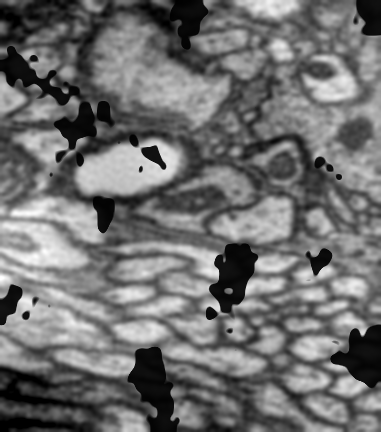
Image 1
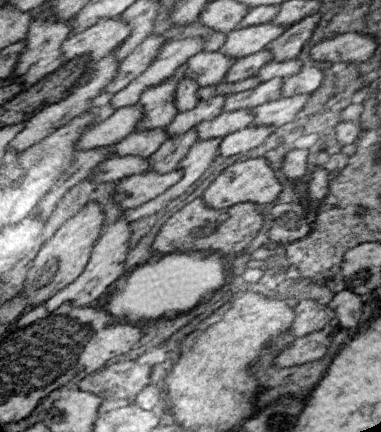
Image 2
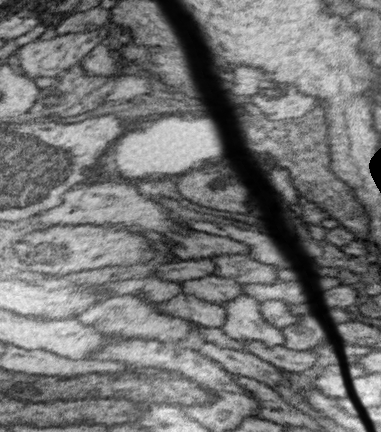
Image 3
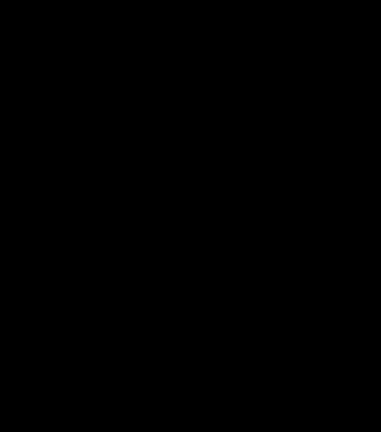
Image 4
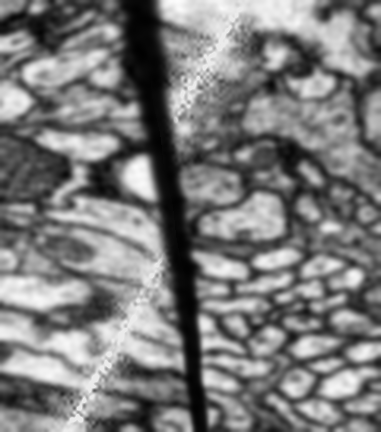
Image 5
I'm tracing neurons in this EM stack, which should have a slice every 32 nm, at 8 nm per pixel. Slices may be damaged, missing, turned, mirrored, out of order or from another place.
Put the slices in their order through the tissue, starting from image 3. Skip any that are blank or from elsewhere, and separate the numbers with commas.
3, 5, 2, 1

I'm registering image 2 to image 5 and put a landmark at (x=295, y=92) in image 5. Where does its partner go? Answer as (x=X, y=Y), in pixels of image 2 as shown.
(x=344, y=261)

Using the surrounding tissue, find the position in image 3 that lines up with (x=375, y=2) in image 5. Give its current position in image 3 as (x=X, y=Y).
(x=360, y=13)

